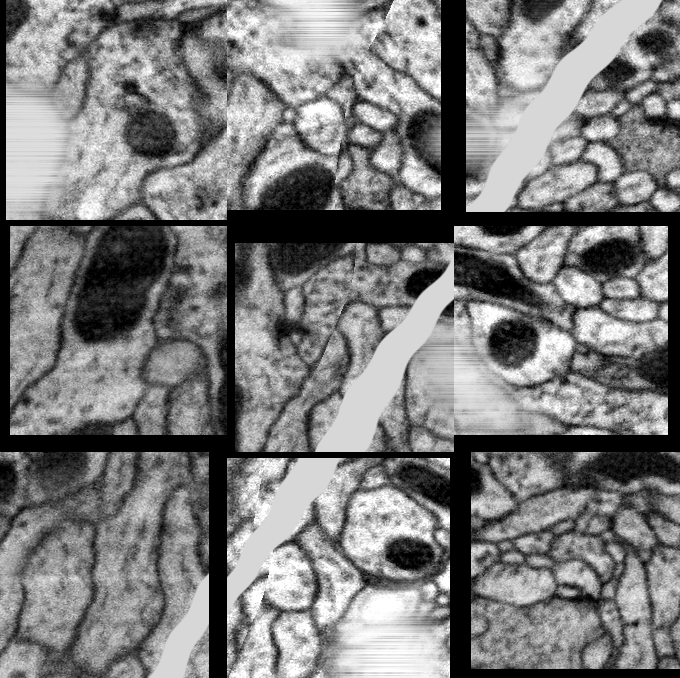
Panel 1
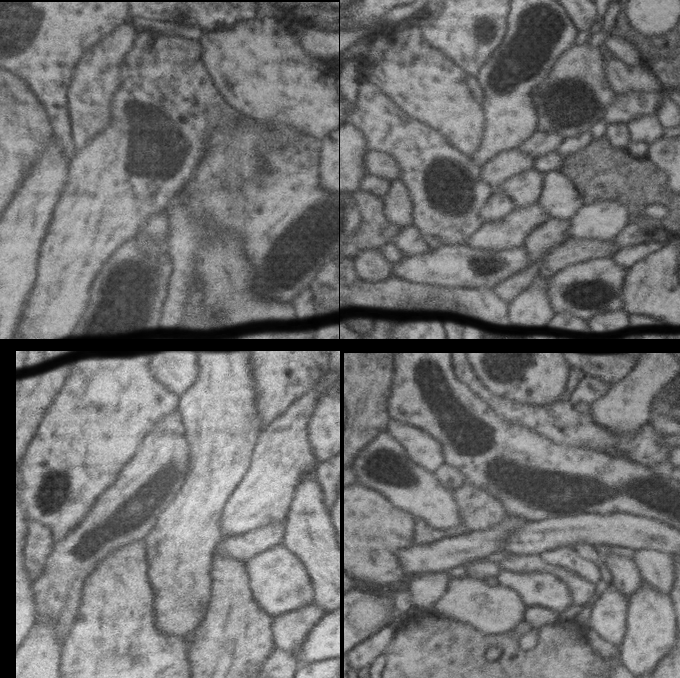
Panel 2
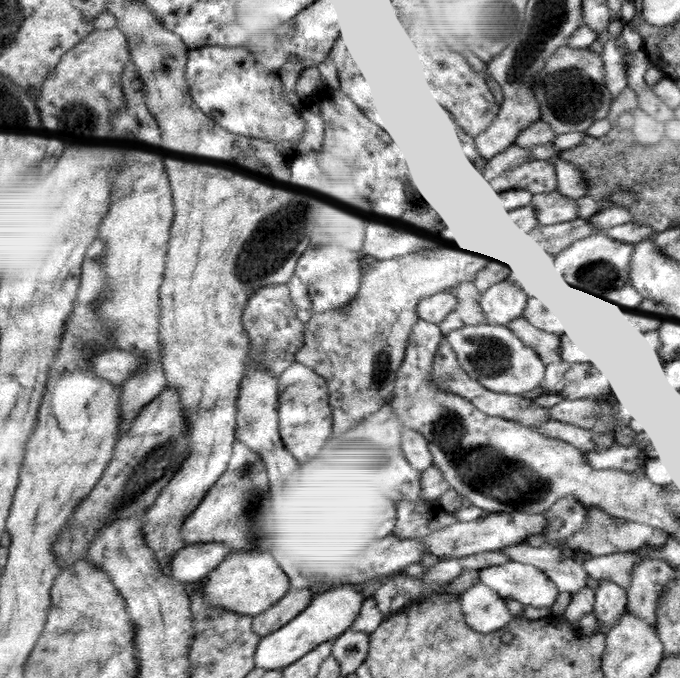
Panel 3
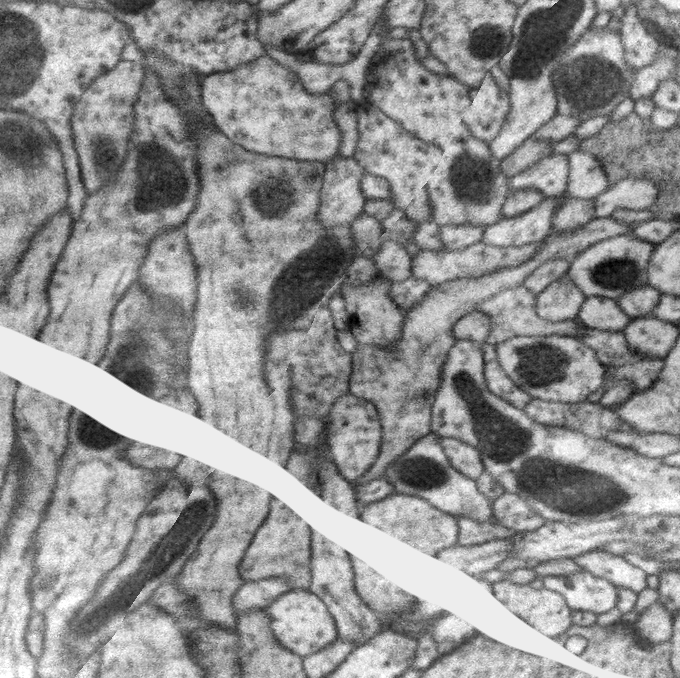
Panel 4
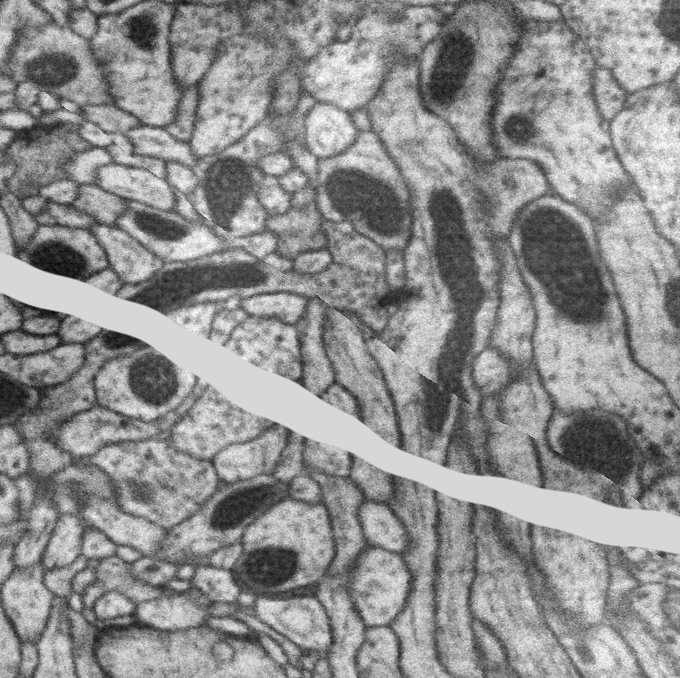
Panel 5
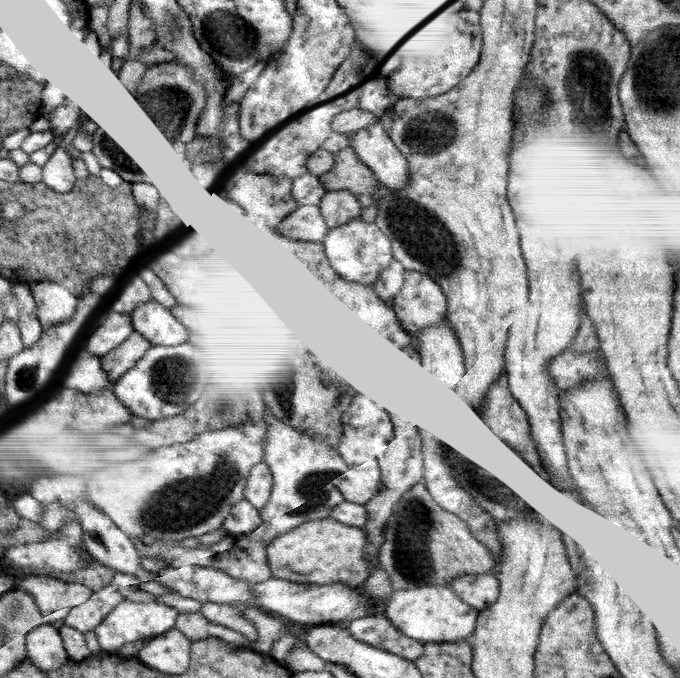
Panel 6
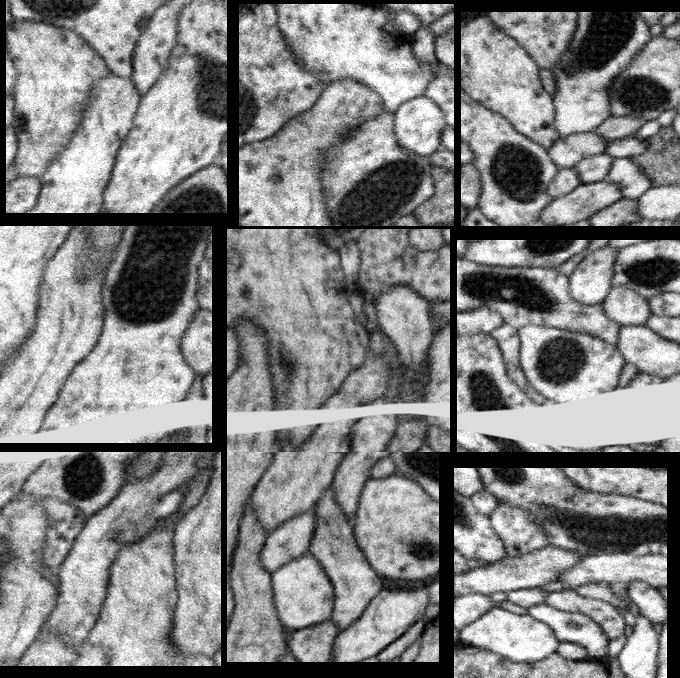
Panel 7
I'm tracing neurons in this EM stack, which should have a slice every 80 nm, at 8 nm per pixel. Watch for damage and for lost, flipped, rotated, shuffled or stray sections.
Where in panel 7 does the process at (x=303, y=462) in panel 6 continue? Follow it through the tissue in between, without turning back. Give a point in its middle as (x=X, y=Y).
(x=418, y=456)

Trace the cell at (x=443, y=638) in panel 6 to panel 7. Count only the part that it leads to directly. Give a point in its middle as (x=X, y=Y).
(x=305, y=597)

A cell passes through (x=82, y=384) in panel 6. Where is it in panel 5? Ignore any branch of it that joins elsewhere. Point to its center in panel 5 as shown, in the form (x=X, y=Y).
(x=21, y=343)

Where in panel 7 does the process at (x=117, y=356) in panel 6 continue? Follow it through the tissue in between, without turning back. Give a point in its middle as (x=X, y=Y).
(x=640, y=345)

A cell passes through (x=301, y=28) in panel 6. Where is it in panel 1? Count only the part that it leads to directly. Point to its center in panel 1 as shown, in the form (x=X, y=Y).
(x=400, y=22)

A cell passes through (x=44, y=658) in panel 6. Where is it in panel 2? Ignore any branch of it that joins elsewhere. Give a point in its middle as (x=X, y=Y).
(x=625, y=576)

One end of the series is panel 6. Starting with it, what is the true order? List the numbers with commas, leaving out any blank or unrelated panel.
6, 3, 4, 2, 7, 1, 5

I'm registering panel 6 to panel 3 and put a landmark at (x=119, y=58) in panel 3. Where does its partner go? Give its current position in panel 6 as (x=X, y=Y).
(x=547, y=18)

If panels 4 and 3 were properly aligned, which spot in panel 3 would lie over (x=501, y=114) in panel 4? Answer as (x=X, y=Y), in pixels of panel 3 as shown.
(x=493, y=117)

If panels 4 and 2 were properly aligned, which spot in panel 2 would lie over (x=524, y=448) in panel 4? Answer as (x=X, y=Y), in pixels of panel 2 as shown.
(x=484, y=443)

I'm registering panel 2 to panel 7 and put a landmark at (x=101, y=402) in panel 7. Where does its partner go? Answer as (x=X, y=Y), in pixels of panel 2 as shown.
(x=81, y=432)

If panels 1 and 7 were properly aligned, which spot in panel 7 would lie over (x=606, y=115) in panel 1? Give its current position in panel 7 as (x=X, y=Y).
(x=641, y=135)

